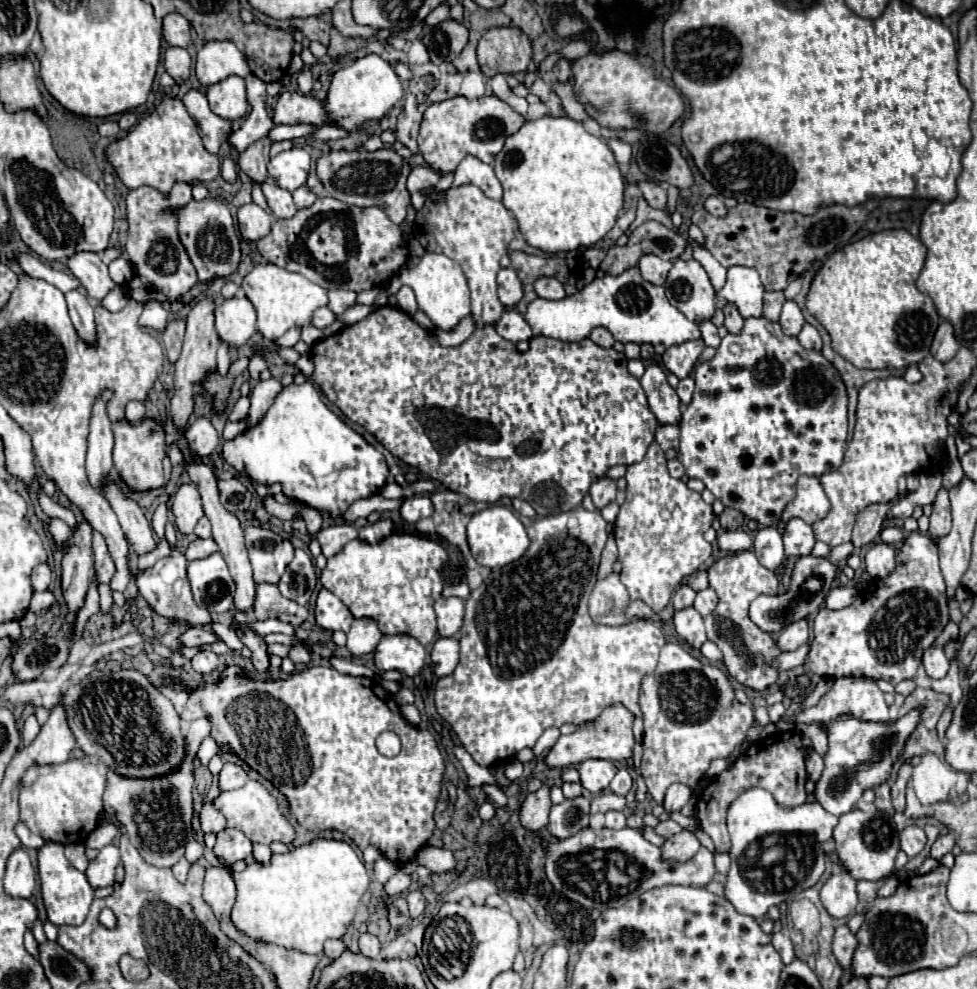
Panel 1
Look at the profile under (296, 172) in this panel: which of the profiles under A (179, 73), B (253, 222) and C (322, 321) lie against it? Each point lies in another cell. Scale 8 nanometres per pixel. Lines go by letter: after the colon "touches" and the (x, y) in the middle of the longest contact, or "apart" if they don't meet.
A: apart
B: apart
C: apart

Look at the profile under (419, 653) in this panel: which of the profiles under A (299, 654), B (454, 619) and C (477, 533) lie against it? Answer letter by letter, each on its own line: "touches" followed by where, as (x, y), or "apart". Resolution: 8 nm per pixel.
A: apart
B: apart
C: apart

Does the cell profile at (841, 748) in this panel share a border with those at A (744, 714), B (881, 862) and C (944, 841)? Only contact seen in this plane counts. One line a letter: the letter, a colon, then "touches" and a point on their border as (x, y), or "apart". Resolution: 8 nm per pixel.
A: apart
B: touches (849, 811)
C: apart

